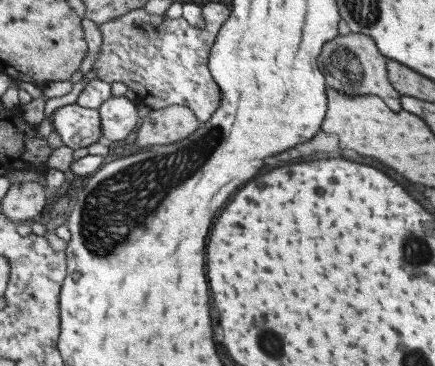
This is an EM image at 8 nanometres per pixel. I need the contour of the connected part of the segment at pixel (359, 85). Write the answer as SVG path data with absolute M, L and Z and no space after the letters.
M350 32L347 35L337 34L330 42L325 43L318 57L318 66L325 76L327 87L349 95L379 95L389 109L401 111L399 93L391 87L387 79L385 57L377 51L375 41L369 35Z

